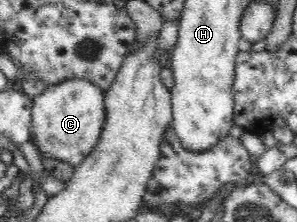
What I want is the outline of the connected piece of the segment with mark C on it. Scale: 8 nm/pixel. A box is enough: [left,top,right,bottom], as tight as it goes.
[31,79,105,165]

